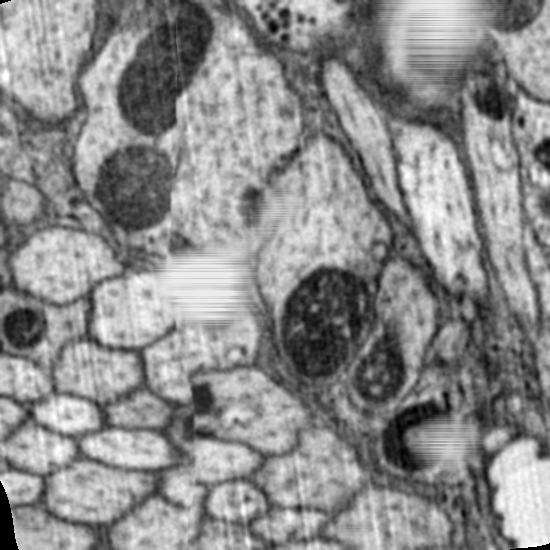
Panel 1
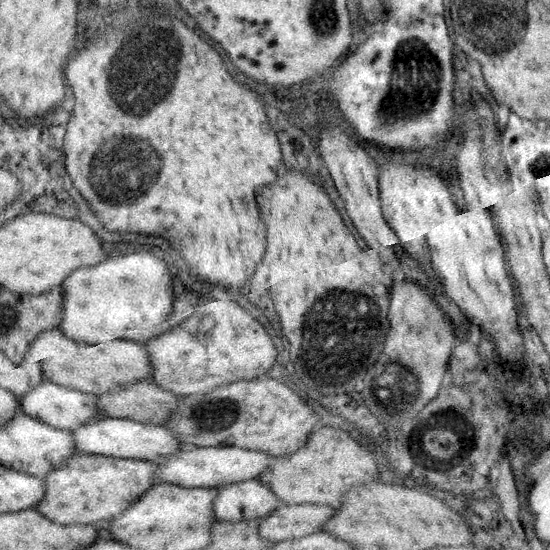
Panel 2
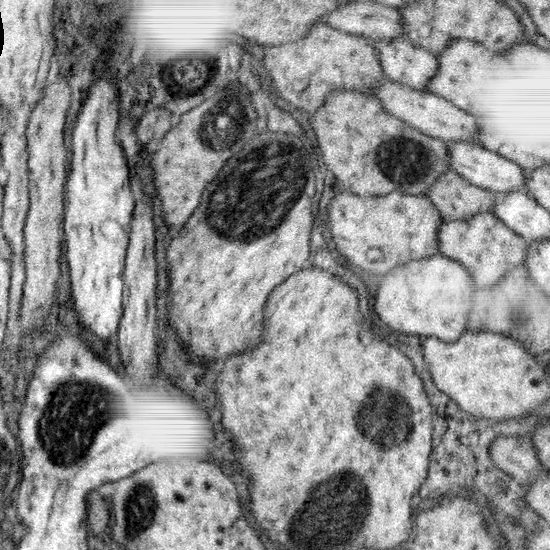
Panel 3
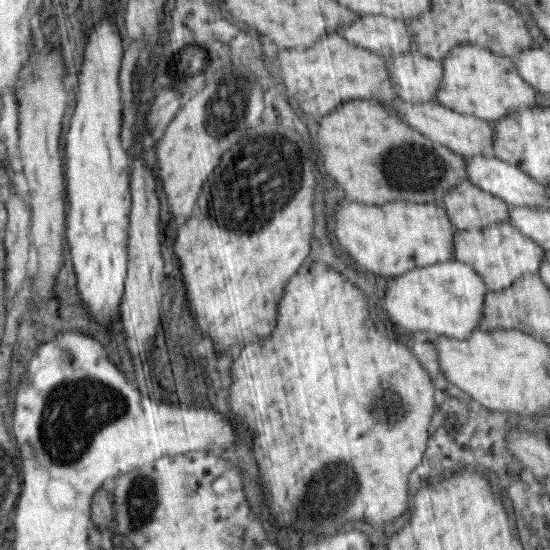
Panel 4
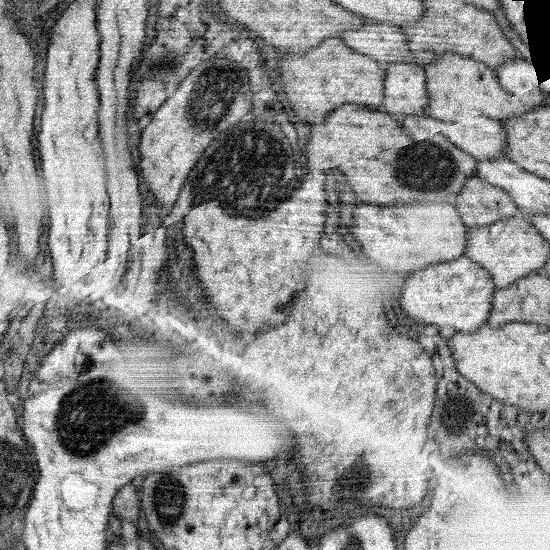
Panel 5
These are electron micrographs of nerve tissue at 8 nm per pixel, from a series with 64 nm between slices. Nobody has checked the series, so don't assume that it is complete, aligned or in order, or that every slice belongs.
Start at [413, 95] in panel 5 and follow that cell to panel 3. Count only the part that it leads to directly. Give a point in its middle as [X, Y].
[405, 62]

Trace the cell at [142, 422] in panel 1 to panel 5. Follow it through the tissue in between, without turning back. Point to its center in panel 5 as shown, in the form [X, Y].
[479, 205]

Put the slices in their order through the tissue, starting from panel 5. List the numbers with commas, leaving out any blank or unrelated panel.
5, 4, 3, 2, 1

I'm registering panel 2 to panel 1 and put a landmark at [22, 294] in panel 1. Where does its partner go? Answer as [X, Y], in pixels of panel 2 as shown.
[3, 285]

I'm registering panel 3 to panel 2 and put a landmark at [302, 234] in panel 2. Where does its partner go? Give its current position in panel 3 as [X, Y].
[213, 310]

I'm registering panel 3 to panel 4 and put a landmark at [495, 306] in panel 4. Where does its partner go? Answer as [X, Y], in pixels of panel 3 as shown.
[489, 308]

